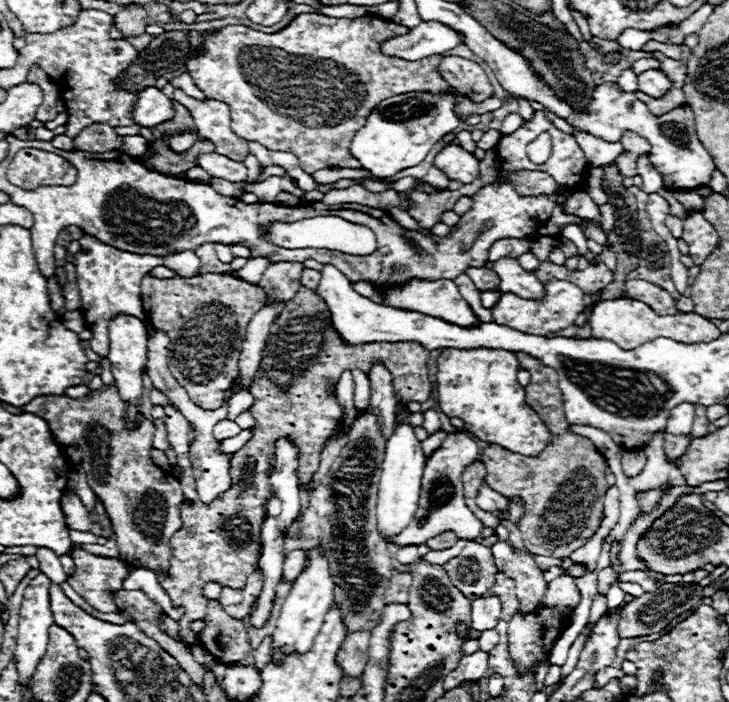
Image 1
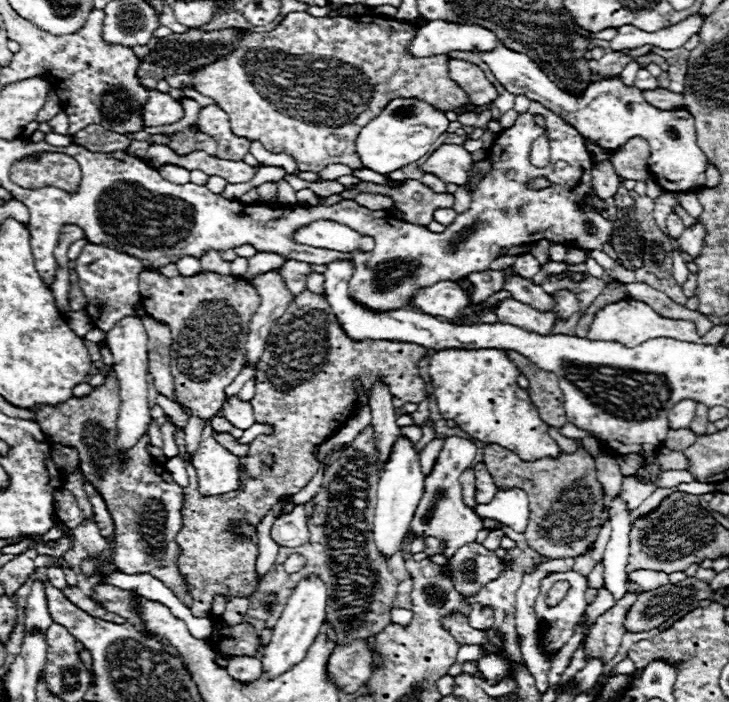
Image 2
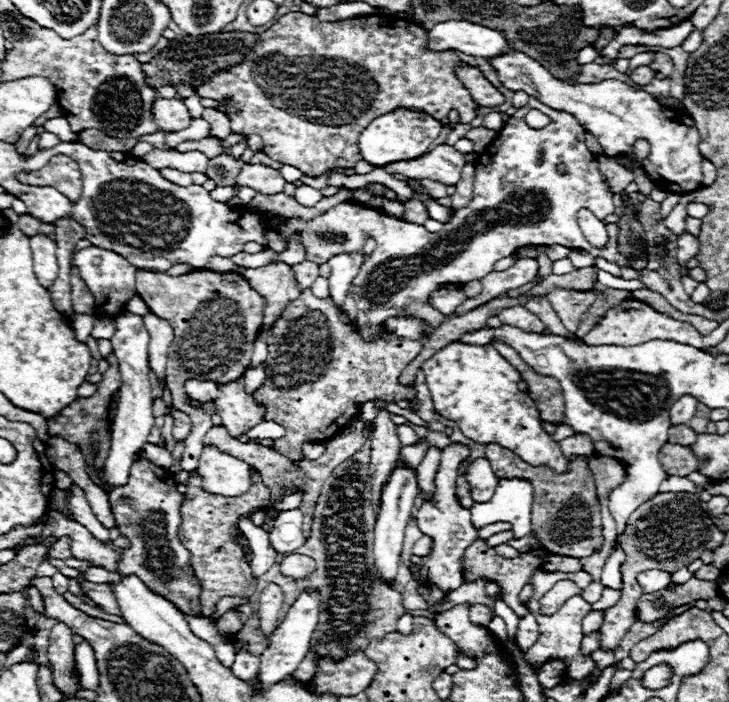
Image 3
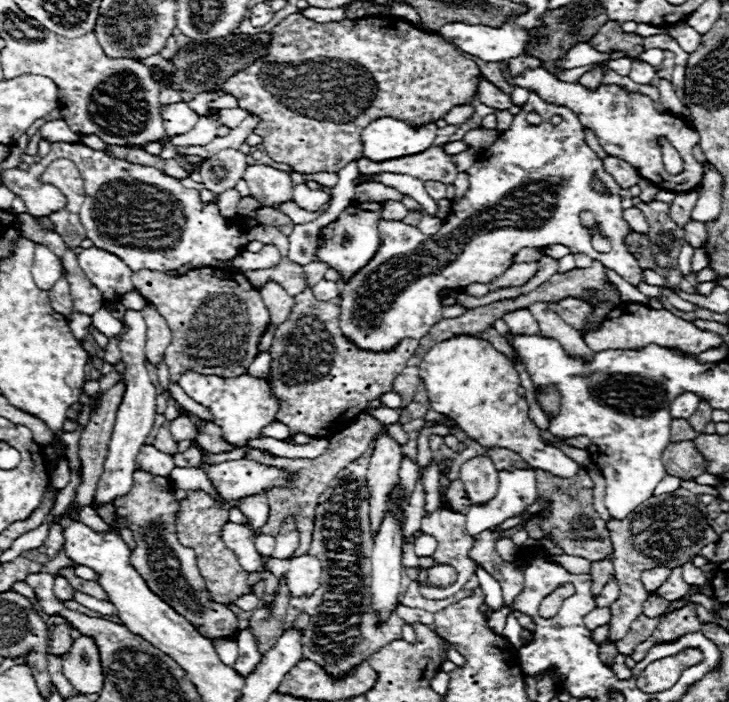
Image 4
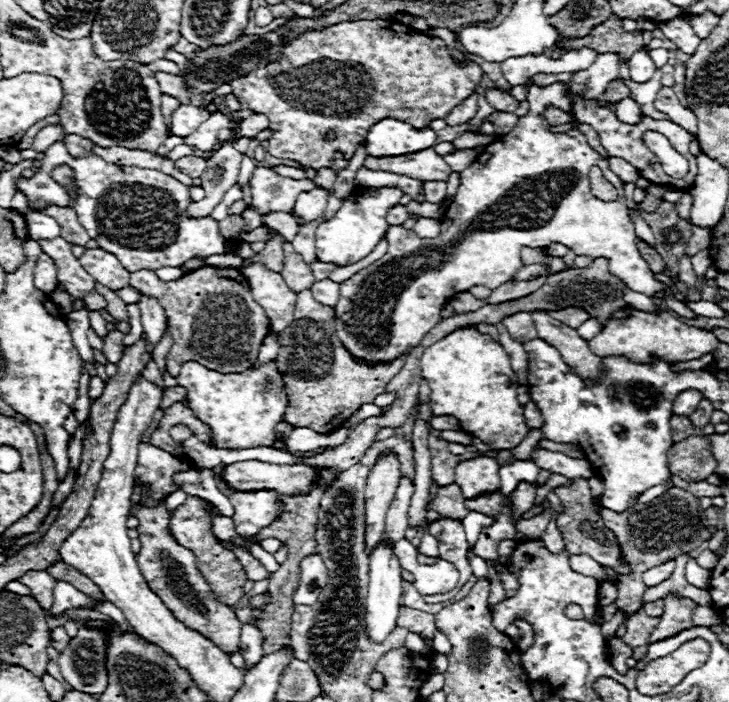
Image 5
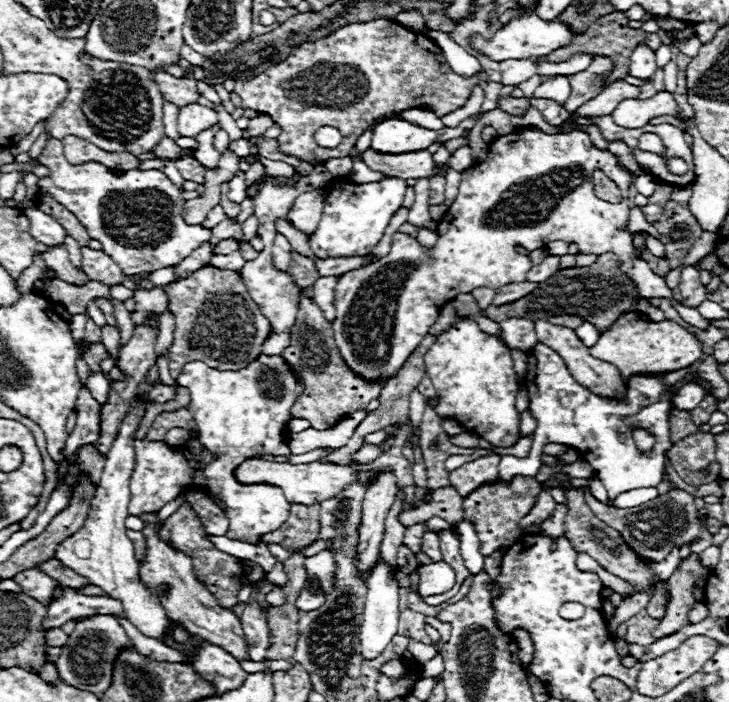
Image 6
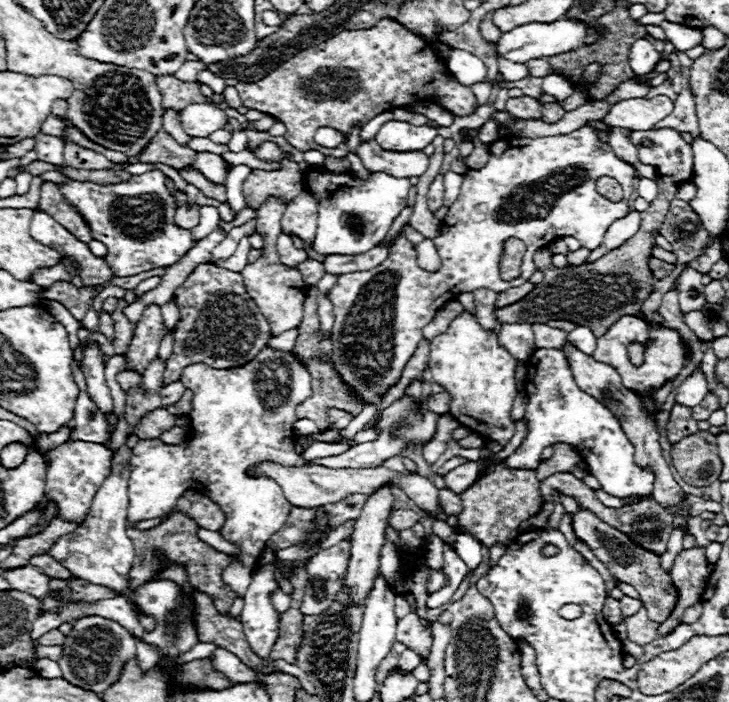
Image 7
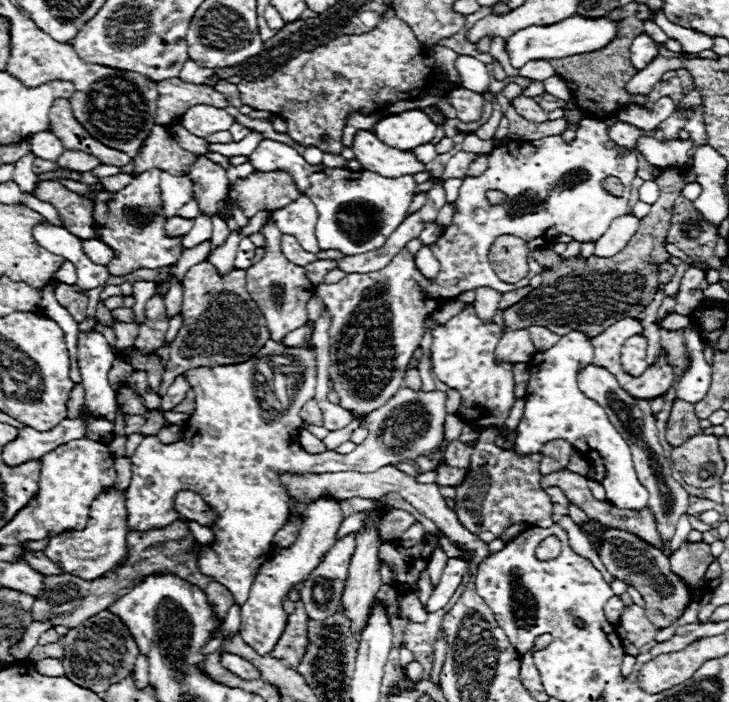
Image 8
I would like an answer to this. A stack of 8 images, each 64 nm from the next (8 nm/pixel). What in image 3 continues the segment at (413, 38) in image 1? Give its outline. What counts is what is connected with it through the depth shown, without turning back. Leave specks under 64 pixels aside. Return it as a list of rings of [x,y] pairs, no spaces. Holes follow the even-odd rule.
[[[438,22],[426,34],[428,50],[456,50],[482,58],[492,58],[508,50],[504,34],[472,22]]]

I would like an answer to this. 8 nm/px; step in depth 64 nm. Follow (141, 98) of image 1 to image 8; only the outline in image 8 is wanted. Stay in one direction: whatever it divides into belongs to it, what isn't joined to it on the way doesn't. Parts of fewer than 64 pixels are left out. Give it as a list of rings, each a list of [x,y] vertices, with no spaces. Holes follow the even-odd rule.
[[[196,104],[186,110],[184,116],[180,116],[180,124],[194,136],[206,138],[214,132],[228,130],[236,122],[224,108],[214,108],[208,104]]]

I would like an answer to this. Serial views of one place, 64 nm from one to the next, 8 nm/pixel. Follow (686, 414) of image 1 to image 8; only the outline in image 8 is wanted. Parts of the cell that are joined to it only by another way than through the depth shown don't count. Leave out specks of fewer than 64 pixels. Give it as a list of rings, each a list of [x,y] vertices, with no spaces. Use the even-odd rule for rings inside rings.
[[[692,328],[686,330],[686,346],[692,352],[692,362],[690,362],[688,372],[676,384],[676,398],[684,400],[684,402],[696,404],[710,390],[712,370],[710,370],[710,366],[704,360],[702,340],[700,340],[700,336]]]

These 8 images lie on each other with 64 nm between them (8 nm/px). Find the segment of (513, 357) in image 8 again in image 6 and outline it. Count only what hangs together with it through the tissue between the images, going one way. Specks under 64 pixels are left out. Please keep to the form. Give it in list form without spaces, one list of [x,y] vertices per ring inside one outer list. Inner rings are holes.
[[[510,318],[500,322],[500,338],[508,346],[516,346],[524,352],[528,352],[536,344],[534,324],[528,318]]]

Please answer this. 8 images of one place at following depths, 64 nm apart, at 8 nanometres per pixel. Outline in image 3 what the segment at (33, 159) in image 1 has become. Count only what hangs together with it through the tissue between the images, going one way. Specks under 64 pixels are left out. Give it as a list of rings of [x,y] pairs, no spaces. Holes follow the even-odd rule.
[[[52,156],[48,160],[48,164],[40,170],[34,172],[18,172],[16,178],[22,184],[30,184],[30,186],[52,186],[56,190],[60,190],[62,194],[66,194],[72,202],[80,198],[82,192],[82,176],[80,176],[80,168],[78,164],[64,156]]]

